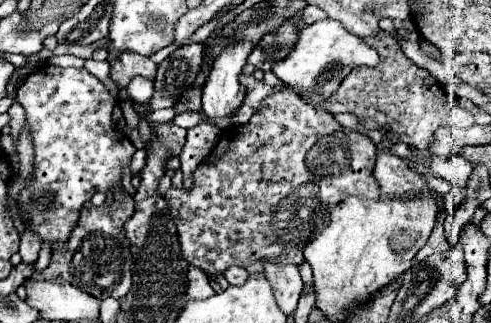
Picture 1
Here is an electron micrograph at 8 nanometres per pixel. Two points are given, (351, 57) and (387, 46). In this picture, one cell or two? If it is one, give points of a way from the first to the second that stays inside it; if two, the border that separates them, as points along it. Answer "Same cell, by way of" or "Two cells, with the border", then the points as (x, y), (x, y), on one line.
Two cells, with the border (341, 83), (356, 68), (373, 68), (379, 64), (380, 57), (377, 50), (371, 47), (365, 41), (365, 38)

